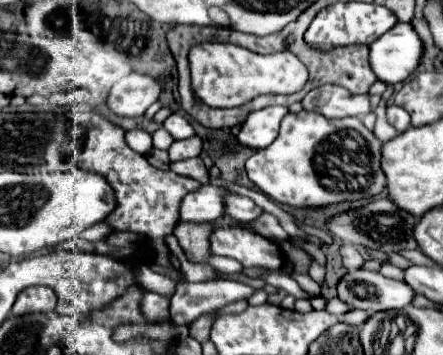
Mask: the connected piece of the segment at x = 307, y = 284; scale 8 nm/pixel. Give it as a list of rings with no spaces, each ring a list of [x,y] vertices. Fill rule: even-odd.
[[[284,267],[278,269],[278,271],[281,271],[283,273],[287,273],[290,276],[292,276],[297,283],[301,286],[301,288],[308,293],[315,295],[315,296],[321,296],[321,288],[320,285],[315,282],[308,274],[298,274],[295,271],[287,270]]]

